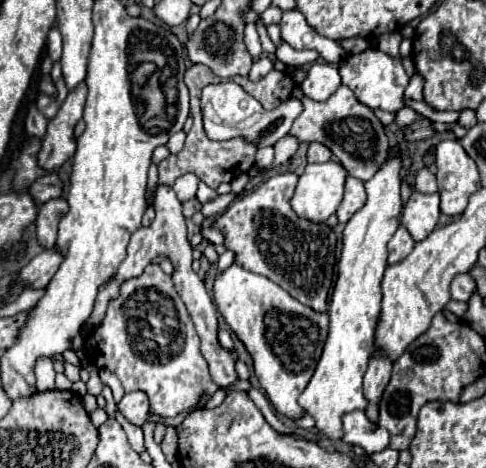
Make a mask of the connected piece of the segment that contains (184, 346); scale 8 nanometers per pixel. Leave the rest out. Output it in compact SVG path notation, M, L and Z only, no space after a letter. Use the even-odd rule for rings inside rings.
M150 264L140 278L120 286L118 298L112 298L102 324L86 338L84 348L88 354L98 350L98 368L114 372L126 392L146 392L152 412L164 418L174 418L194 406L206 406L218 388L200 354L200 340L192 318L188 318L172 278L158 264ZM172 320L178 320L180 332L172 332Z

